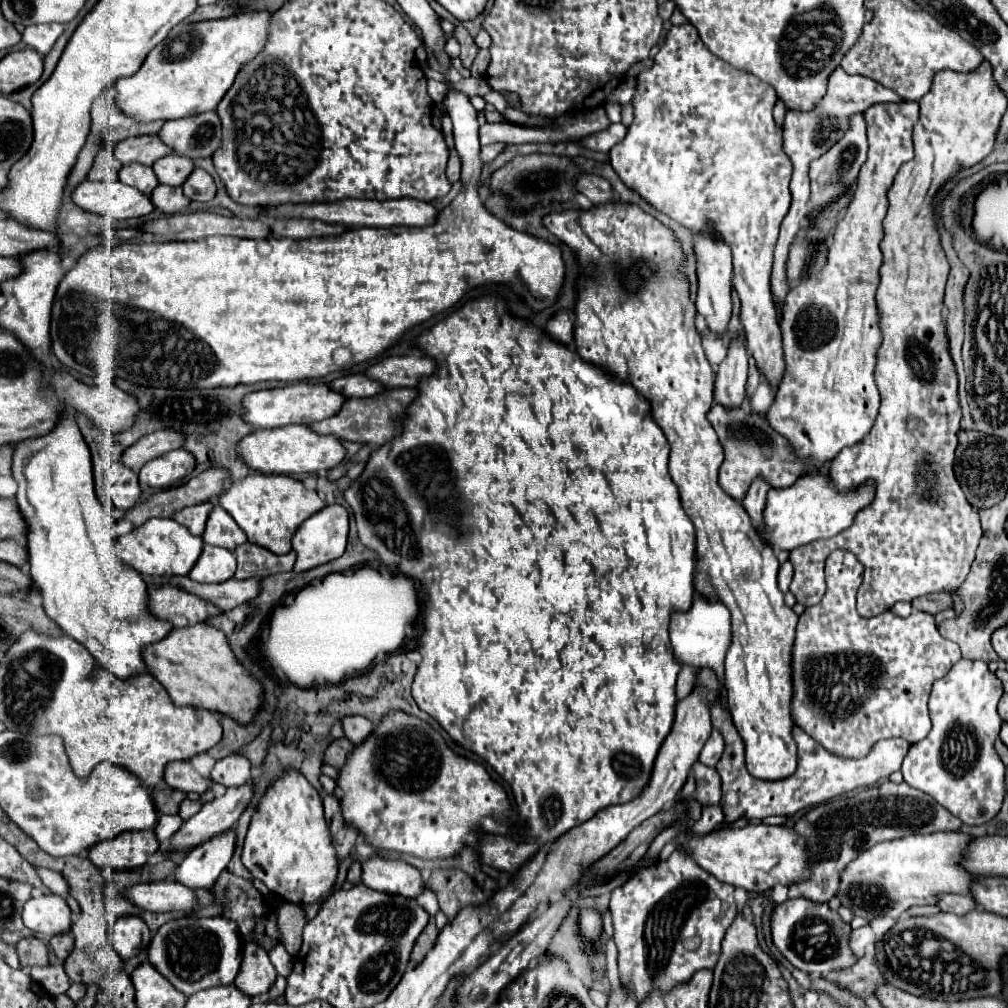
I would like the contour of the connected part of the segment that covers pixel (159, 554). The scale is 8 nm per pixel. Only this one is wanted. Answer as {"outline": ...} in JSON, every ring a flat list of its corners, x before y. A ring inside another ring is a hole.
{"outline":[[174,519,146,521,144,525,136,527,132,533,118,537,116,551,114,551,114,555,122,563,132,567,140,575,152,575,152,577,188,575,200,553,202,553,202,539,190,535,190,531,186,531,186,527,182,527]]}

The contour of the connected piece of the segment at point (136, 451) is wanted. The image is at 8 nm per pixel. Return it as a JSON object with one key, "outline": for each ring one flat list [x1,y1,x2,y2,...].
{"outline":[[164,429,164,431,154,431,146,437,142,437,140,441,136,441,132,447,128,447,122,455,122,463,126,463,130,469,138,471,146,461,156,459,172,449,180,449,186,441,186,435,182,431,172,431,172,429]]}

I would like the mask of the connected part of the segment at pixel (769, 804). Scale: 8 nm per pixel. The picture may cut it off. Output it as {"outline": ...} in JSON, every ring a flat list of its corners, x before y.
{"outline":[[720,699,712,707,712,725,714,725,714,729,724,733,724,741,726,741,722,759,716,765,716,771,722,777,722,791,724,793,732,791,738,797,738,803,734,807,728,807,728,805,722,807,726,823,732,823,740,817,746,817,746,819,764,819,768,815,790,817,802,809,816,807,820,803,848,795,852,791,870,787,870,785,878,783,880,779,886,779,890,773,900,771,902,759,910,747,910,743,906,739,894,737,894,739,884,739,884,741,874,743,872,751,862,759,838,759,838,757,830,755,826,749,818,747,818,743,814,743,814,739,810,735,806,735,800,727,794,727,794,741,798,745,798,769,790,779,766,783,762,779,754,779,746,771,744,755,742,755,742,739,734,727,730,715,722,711]]}

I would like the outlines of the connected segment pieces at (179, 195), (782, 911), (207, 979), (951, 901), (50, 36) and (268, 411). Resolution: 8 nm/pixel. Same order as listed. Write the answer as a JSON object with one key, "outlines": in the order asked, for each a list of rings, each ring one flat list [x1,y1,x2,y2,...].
{"outlines":[[[158,185,150,195,154,207,166,215,180,213,188,207,190,199,182,193,182,187,170,187,170,185]],[[788,899,780,905,776,905,772,913,772,939,778,951,798,969,806,973,826,973,834,969,848,969,852,967,858,957,850,949,850,933,852,927,850,923,844,923,838,915,838,911,830,909,828,903,816,903,816,901,806,901,806,899]],[[180,917,162,925,150,941,148,961,186,997,216,985,234,983,242,961,238,925,226,917]],[[944,895,938,901,938,907,942,911,954,913,954,915,966,915,966,913,974,911,978,905,976,905,976,901,970,895]],[[58,23,30,25,30,27,26,27,24,33,22,33,22,41,24,41,28,47,36,49,40,55,46,55,46,53,54,47,54,43,56,43,56,39,62,35,62,31,64,31,64,27,58,25]],[[294,383,280,389,266,389,266,391,254,391,244,397,244,419,250,421,256,429,272,429,272,427,284,427,284,425,310,425,314,421,322,421,338,413,344,405,346,397,334,389,330,389,326,383]]]}

